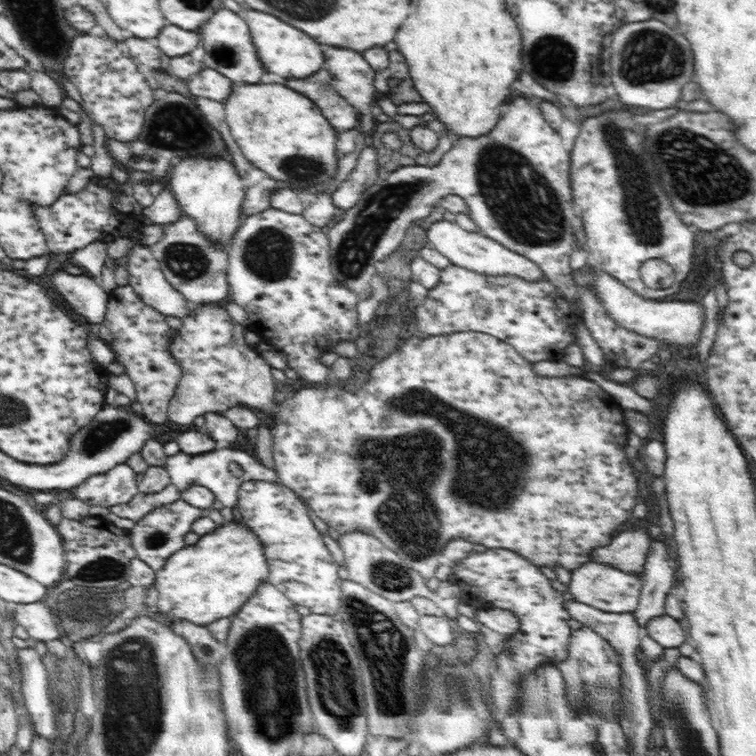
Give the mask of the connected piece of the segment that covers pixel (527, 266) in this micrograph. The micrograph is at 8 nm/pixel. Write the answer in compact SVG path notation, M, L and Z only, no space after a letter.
M448 220L434 222L426 231L426 236L430 246L434 246L440 254L446 256L452 265L467 268L484 276L514 276L530 282L546 280L538 266L525 256L502 246L490 237L481 236L476 232L468 232L455 222L448 222Z

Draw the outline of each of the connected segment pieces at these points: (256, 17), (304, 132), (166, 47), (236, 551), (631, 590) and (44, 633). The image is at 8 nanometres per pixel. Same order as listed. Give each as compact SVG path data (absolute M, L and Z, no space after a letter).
M238 10L238 14L247 22L258 60L262 64L267 78L282 76L282 78L306 78L324 68L324 54L316 40L300 32L294 25L286 24L270 14L254 12L254 10Z
M244 84L232 90L224 108L226 124L244 156L274 180L304 188L326 184L337 174L334 128L306 96L280 84Z
M165 24L156 37L157 47L170 57L190 54L199 44L201 36L198 31L187 31L170 24Z
M232 520L201 536L196 544L178 550L169 556L160 570L155 571L156 608L162 614L170 612L178 621L207 628L236 614L257 591L258 585L266 582L267 576L268 565L257 535L249 526Z
M588 561L571 572L566 592L571 594L574 600L592 608L608 613L622 614L637 609L642 583L642 576L626 574L613 566Z
M42 602L14 603L12 609L15 625L26 629L31 639L47 642L60 636L54 615Z

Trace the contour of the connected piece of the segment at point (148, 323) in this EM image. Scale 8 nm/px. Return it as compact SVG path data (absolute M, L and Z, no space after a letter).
M127 285L122 287L118 286L109 293L103 324L110 330L112 336L114 336L114 340L108 344L115 353L114 360L118 361L124 367L125 374L128 374L128 378L134 384L137 401L142 406L143 418L153 422L153 424L168 422L169 416L167 412L170 400L173 399L174 392L176 392L178 380L182 376L182 365L174 359L174 356L172 356L168 348L174 336L174 330L166 323L166 317L149 304L146 304L136 294L136 291Z

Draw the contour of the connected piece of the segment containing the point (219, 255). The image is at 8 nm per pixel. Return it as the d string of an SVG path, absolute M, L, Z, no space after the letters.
M185 215L178 221L161 225L161 229L161 239L149 247L167 282L187 300L198 304L219 304L222 300L228 299L228 246L221 248L214 245L195 227L194 220Z

